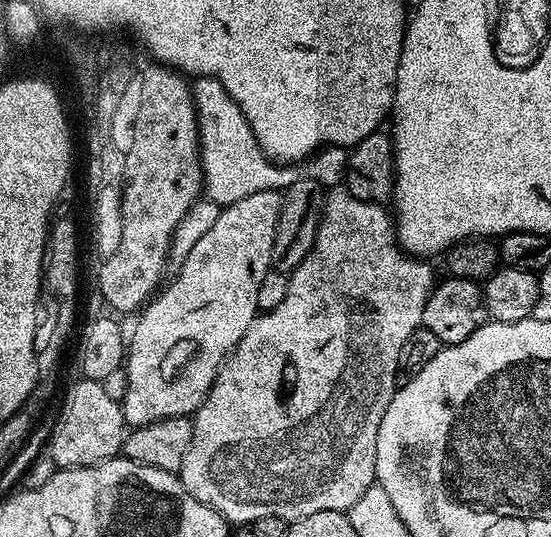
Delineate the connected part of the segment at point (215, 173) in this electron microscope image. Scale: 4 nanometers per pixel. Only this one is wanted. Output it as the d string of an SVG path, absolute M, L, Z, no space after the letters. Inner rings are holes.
M196 78L191 83L192 103L196 106L196 129L200 140L200 166L204 170L204 189L207 201L216 203L223 208L234 204L246 196L254 196L254 192L266 192L267 190L287 190L290 184L294 184L302 176L313 178L322 188L336 188L344 181L344 173L348 171L348 150L343 146L326 146L319 152L311 155L303 163L302 169L296 164L281 164L274 162L266 156L266 152L258 144L246 116L242 116L242 108L234 104L230 92L222 88L217 78Z

